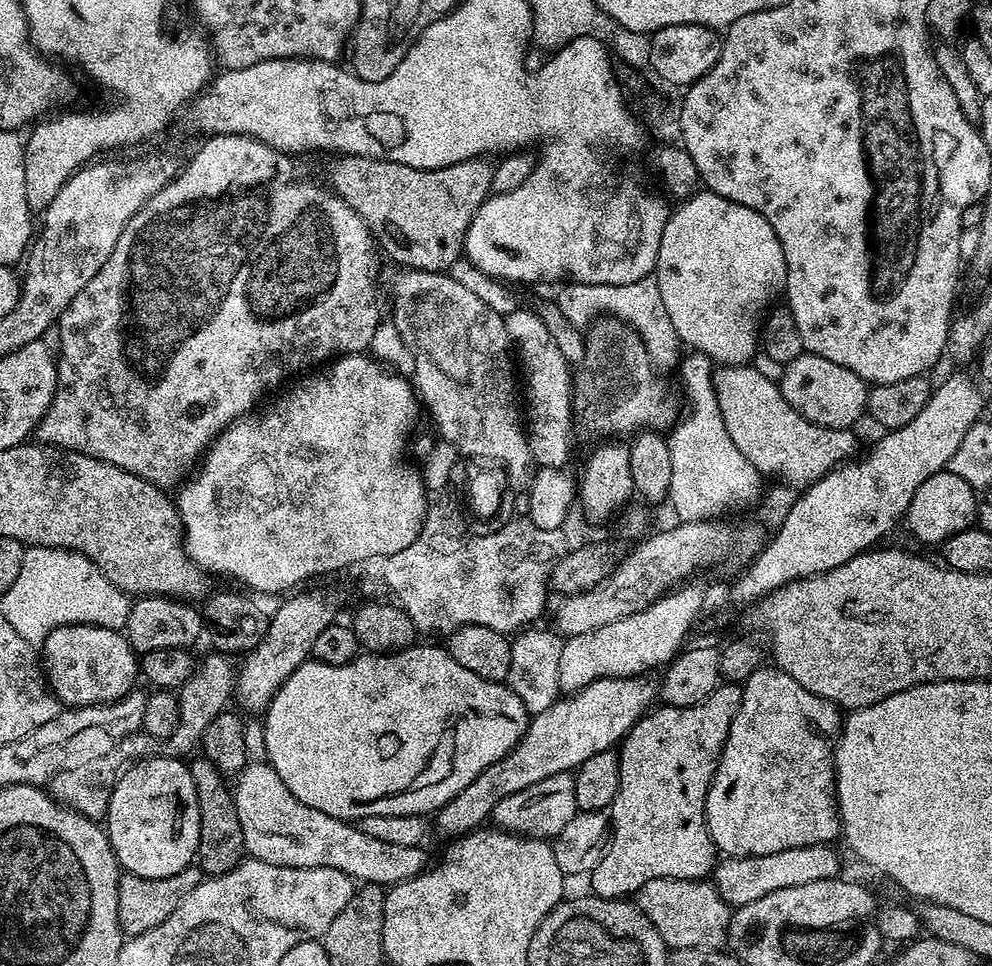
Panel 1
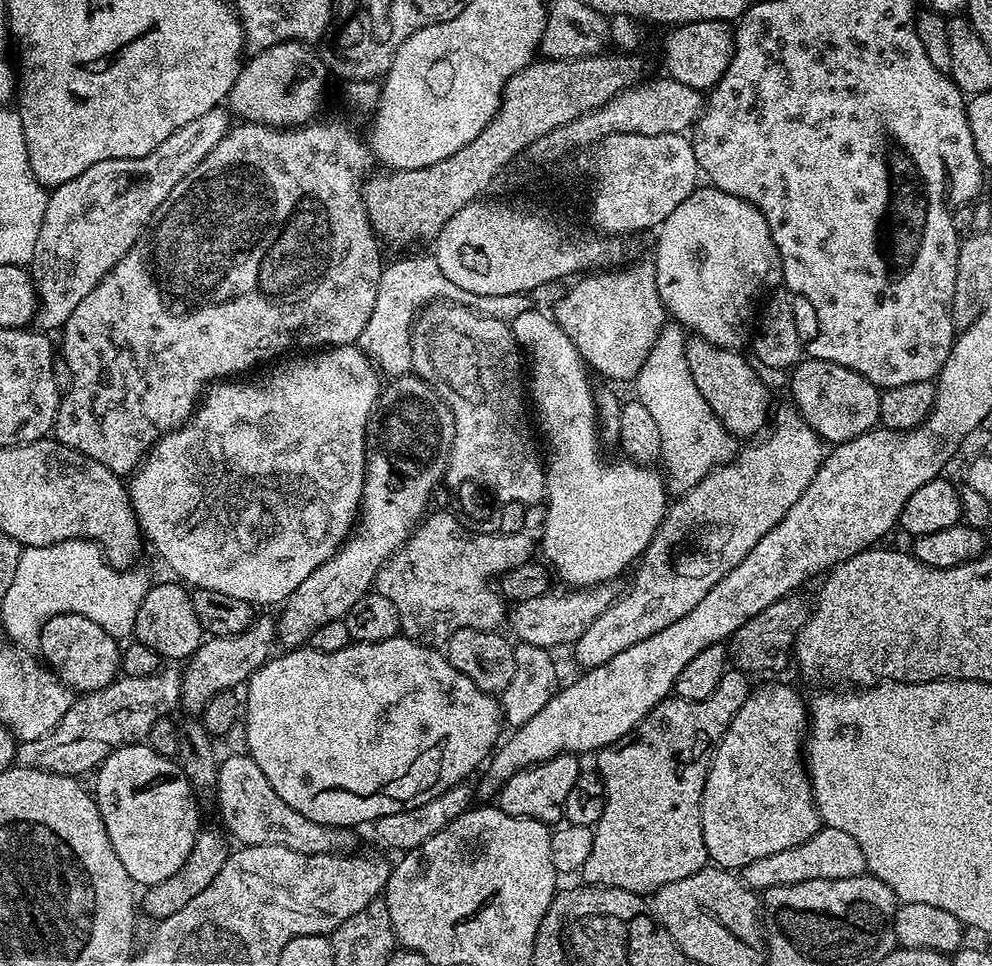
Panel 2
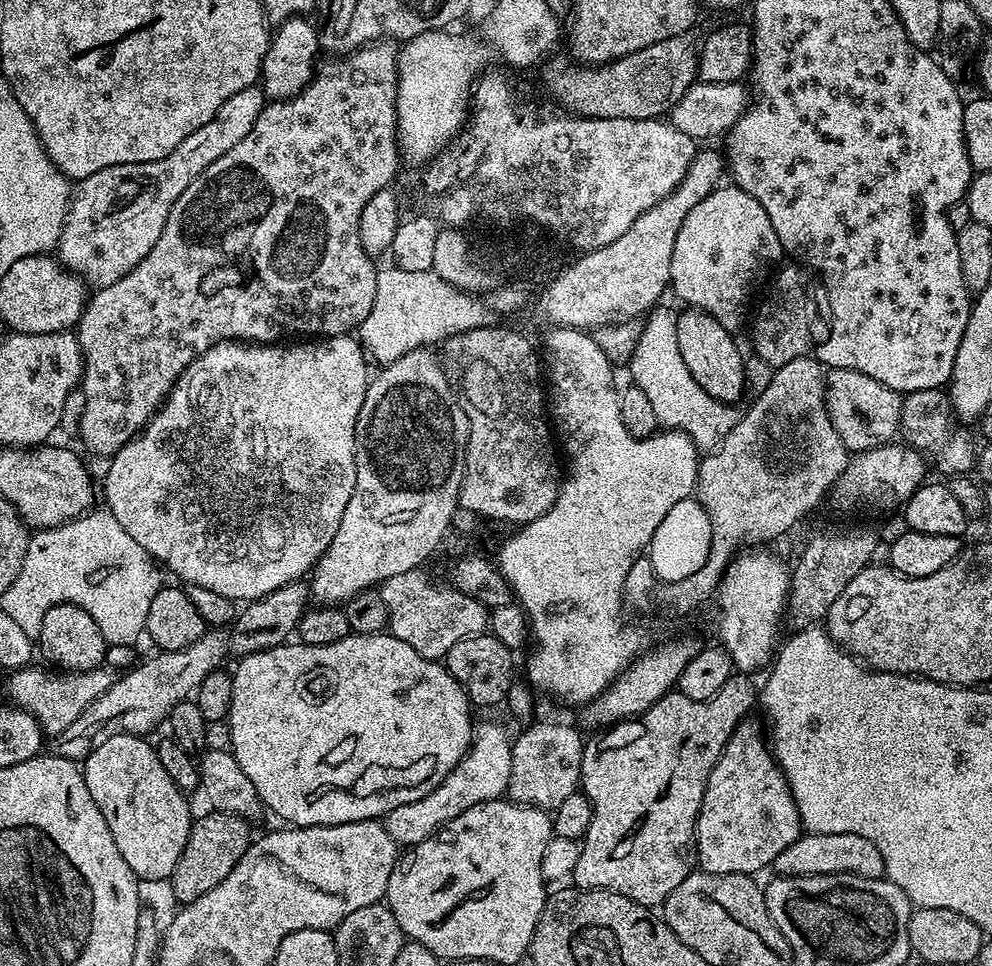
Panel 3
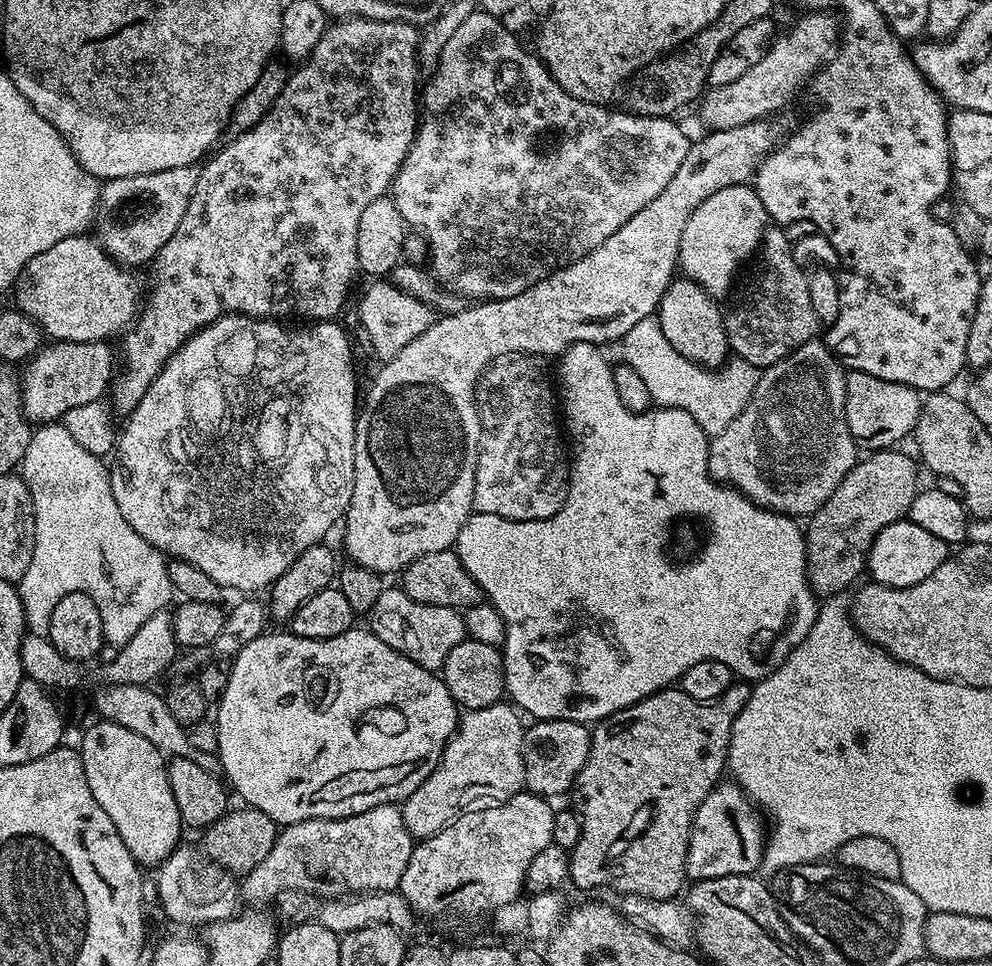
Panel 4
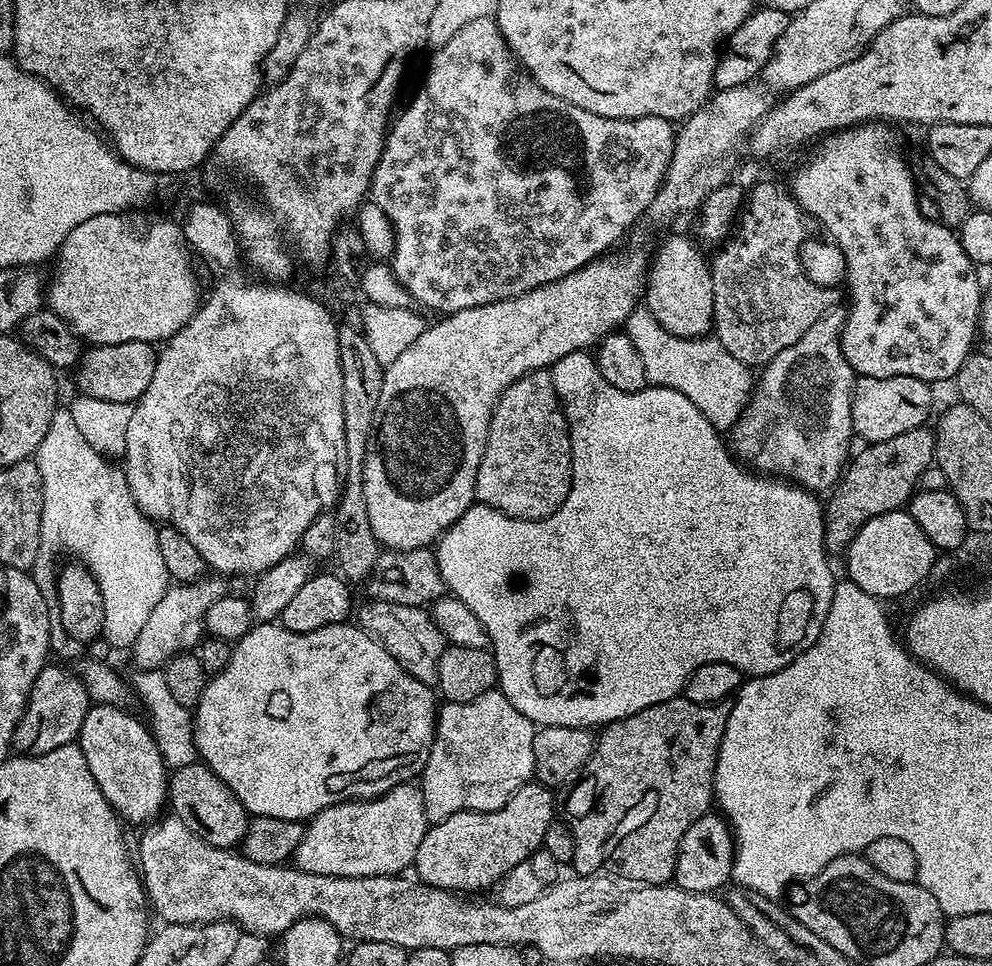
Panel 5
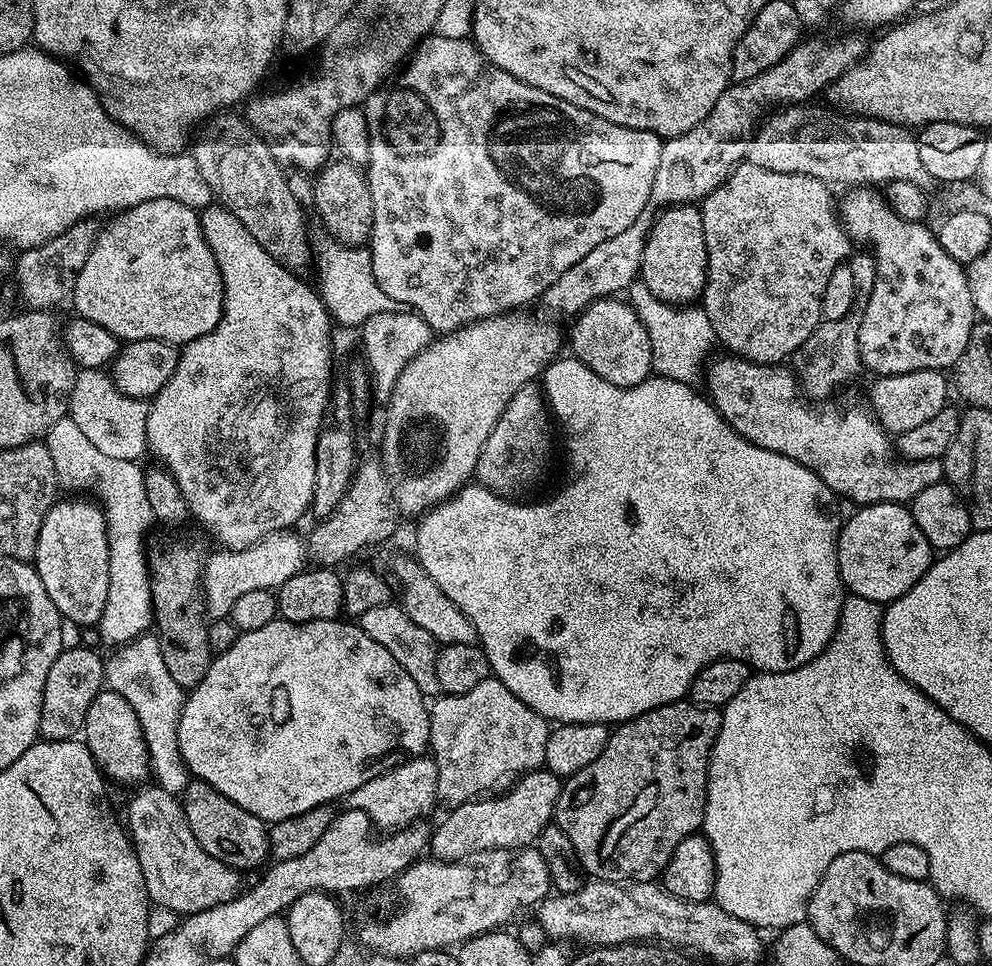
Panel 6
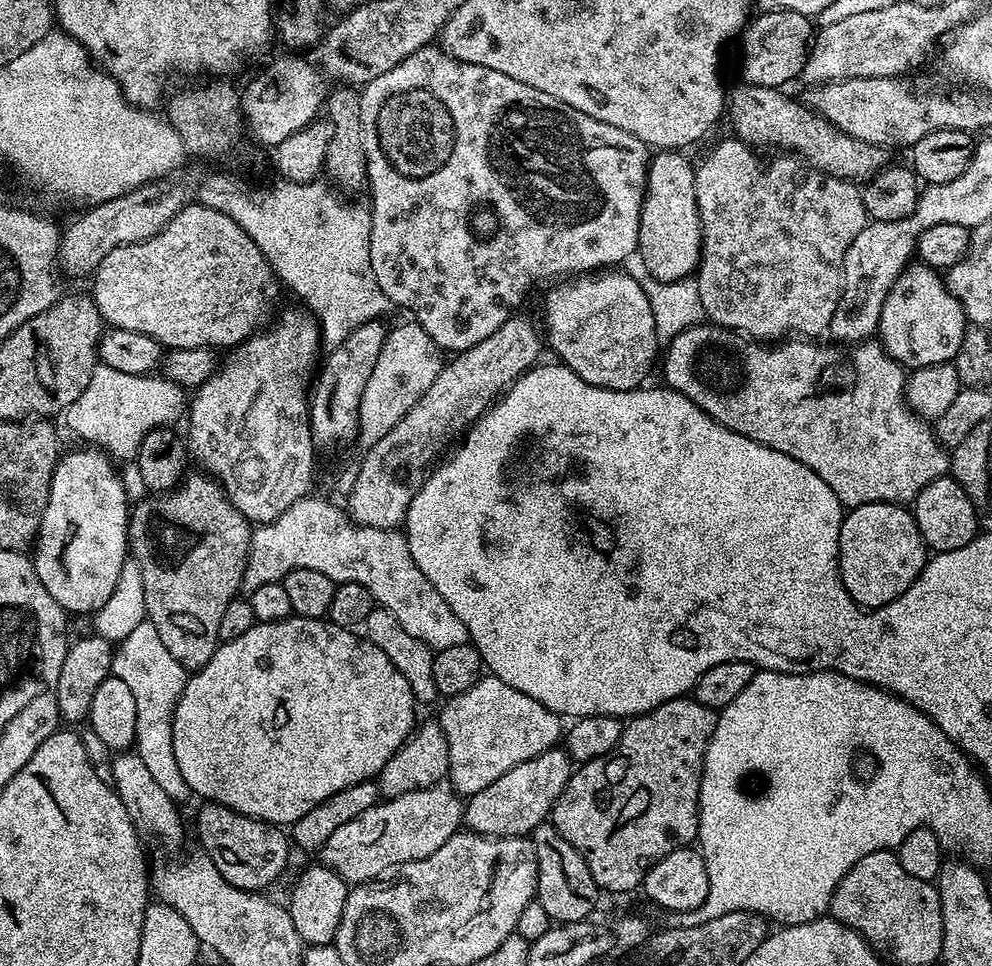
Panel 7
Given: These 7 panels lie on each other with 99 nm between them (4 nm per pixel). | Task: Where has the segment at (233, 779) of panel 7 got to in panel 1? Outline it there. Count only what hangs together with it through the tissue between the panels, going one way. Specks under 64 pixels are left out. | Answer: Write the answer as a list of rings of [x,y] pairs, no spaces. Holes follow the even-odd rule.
[[[417,642],[401,652],[361,654],[342,666],[330,666],[309,658],[305,664],[298,666],[298,670],[294,670],[294,674],[290,674],[290,678],[286,678],[286,682],[276,691],[263,713],[262,723],[267,763],[271,764],[278,778],[286,782],[286,790],[290,790],[290,794],[294,794],[298,802],[306,802],[306,806],[314,806],[314,810],[322,810],[322,814],[330,814],[330,818],[362,822],[370,814],[427,817],[439,812],[450,802],[450,798],[462,794],[462,790],[466,790],[466,786],[470,786],[470,782],[474,782],[474,778],[478,778],[478,774],[482,774],[486,766],[494,766],[494,762],[506,758],[506,754],[514,750],[514,746],[528,728],[529,719],[530,713],[523,705],[522,698],[512,692],[507,683],[478,678],[478,674],[466,670],[466,666],[458,666],[447,647],[435,648],[432,644]]]

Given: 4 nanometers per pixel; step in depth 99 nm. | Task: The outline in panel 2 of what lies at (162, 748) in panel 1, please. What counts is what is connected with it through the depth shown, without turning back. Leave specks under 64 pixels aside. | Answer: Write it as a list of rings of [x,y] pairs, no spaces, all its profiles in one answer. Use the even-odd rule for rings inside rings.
[[[257,615],[250,627],[242,630],[242,634],[208,636],[183,665],[179,707],[185,708],[189,717],[199,717],[212,698],[223,692],[239,689],[239,684],[240,687],[247,685],[248,679],[267,660],[272,659],[277,648],[278,624],[273,617],[271,620],[268,616]]]

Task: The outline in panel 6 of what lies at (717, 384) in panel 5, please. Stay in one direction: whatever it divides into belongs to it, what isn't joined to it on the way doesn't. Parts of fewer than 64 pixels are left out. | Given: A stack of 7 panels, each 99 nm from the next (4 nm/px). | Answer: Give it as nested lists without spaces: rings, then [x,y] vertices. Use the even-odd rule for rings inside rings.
[[[643,282],[628,287],[626,300],[638,314],[642,326],[646,326],[646,334],[650,334],[655,375],[665,376],[683,384],[692,384],[699,376],[701,379],[709,359],[708,351],[718,344],[714,326],[710,326],[710,318],[704,313],[703,307],[662,302],[654,294],[650,294]]]

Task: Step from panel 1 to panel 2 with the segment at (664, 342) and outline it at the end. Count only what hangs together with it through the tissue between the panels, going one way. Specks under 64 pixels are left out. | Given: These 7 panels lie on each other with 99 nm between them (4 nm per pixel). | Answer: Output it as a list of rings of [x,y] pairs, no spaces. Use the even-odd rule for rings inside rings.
[[[642,260],[634,270],[622,274],[606,270],[583,275],[580,279],[555,304],[553,319],[566,331],[580,356],[595,373],[606,376],[604,378],[610,382],[633,381],[668,322],[664,300],[658,294],[655,261]]]

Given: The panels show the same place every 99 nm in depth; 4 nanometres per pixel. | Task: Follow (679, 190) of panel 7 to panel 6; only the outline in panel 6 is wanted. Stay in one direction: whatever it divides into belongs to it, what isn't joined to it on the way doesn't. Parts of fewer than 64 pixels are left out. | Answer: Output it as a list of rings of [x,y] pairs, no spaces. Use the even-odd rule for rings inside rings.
[[[674,204],[665,208],[652,221],[652,229],[648,232],[646,246],[640,263],[639,279],[662,302],[667,304],[691,305],[704,295],[704,284],[708,280],[708,255],[706,254],[706,238],[702,230],[702,214],[696,204]]]

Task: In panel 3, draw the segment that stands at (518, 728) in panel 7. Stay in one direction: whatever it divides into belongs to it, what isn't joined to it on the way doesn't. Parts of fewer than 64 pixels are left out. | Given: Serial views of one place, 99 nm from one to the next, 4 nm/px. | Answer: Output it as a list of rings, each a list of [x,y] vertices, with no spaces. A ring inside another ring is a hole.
[[[480,724],[474,728],[472,747],[446,774],[443,782],[426,798],[418,798],[418,802],[410,802],[406,806],[398,806],[398,810],[390,810],[383,817],[382,823],[397,846],[411,846],[428,840],[436,831],[450,823],[458,814],[470,810],[470,806],[478,806],[487,800],[501,799],[508,791],[510,782],[510,762],[512,761],[512,740],[508,732],[500,724]]]

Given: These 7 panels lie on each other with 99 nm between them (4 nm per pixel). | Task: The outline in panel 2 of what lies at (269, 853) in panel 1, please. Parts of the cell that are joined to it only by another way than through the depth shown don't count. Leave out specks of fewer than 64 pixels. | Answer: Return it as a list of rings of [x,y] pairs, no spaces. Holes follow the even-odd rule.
[[[228,754],[221,759],[214,799],[220,807],[220,816],[224,819],[223,827],[237,845],[286,846],[302,854],[348,854],[355,849],[352,848],[356,844],[352,828],[331,828],[328,824],[310,822],[306,814],[298,814],[294,806],[286,806],[286,802],[278,798],[274,786],[270,786],[266,774],[258,770],[258,762],[254,762],[247,754]]]

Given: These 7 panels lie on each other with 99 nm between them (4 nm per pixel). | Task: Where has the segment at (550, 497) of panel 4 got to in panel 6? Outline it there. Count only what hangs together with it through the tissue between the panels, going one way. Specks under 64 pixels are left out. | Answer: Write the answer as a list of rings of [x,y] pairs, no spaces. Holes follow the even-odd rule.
[[[535,383],[522,386],[522,390],[518,390],[518,394],[510,398],[506,410],[502,410],[494,430],[490,430],[490,438],[486,438],[484,449],[478,458],[475,479],[500,496],[523,497],[520,495],[530,491],[543,478],[544,471],[548,468],[548,459],[552,456],[552,428],[554,432],[554,420],[550,415],[548,401],[545,400],[543,391]]]

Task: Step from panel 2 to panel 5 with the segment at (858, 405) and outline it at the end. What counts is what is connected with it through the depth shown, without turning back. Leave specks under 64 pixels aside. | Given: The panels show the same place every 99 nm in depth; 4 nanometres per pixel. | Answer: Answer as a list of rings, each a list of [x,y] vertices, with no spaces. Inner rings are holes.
[[[857,376],[852,385],[852,431],[868,444],[886,442],[906,434],[906,430],[925,427],[932,412],[932,388],[927,380],[895,376],[894,378],[870,378]]]

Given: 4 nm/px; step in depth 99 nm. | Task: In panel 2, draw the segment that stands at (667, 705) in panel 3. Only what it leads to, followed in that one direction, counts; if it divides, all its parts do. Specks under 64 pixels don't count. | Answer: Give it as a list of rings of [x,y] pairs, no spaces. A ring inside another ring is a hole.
[[[729,670],[725,672],[722,682],[718,682],[718,690],[714,690],[714,694],[710,694],[710,698],[705,700],[681,700],[679,698],[663,700],[661,704],[654,706],[654,710],[650,710],[650,714],[636,727],[634,732],[628,733],[616,744],[601,748],[599,752],[595,753],[594,760],[596,760],[596,765],[594,765],[594,768],[600,777],[600,781],[604,784],[606,810],[602,810],[602,818],[595,826],[592,834],[594,846],[590,852],[590,858],[586,858],[582,869],[583,883],[585,885],[652,894],[655,893],[657,888],[666,886],[678,878],[690,878],[690,874],[694,874],[706,867],[709,863],[708,851],[706,850],[706,842],[702,838],[702,822],[700,821],[702,790],[706,786],[708,770],[712,767],[712,758],[716,754],[716,745],[719,744],[720,739],[726,734],[726,730],[732,721],[732,716],[738,714],[738,710],[742,710],[742,702],[746,702],[746,698],[752,693],[754,684],[753,681],[750,682],[748,680],[751,680],[749,673]]]

